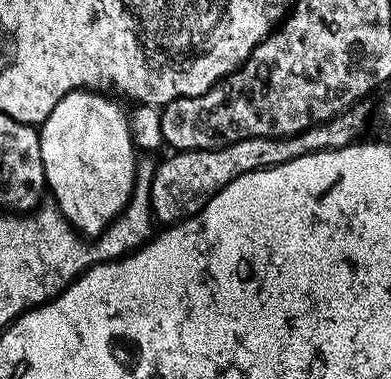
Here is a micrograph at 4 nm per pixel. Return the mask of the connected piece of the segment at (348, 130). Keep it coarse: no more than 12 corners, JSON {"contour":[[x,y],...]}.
{"contour":[[366,103],[287,137],[171,152],[154,169],[150,212],[195,217],[228,183],[355,144]]}

